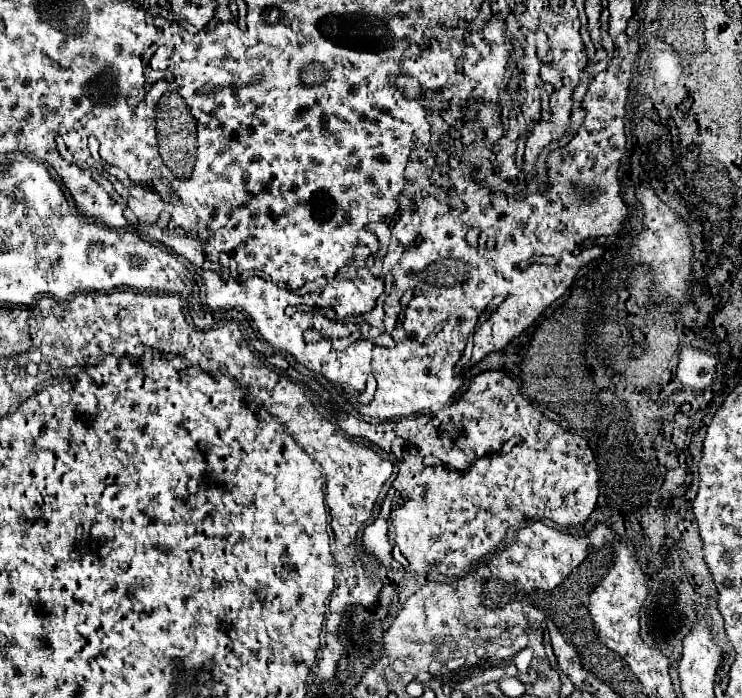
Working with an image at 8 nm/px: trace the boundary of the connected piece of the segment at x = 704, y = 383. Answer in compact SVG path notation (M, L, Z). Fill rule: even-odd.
M684 347L680 351L678 363L678 379L682 385L692 389L706 389L712 385L716 375L716 357L708 351L700 351L696 347Z

